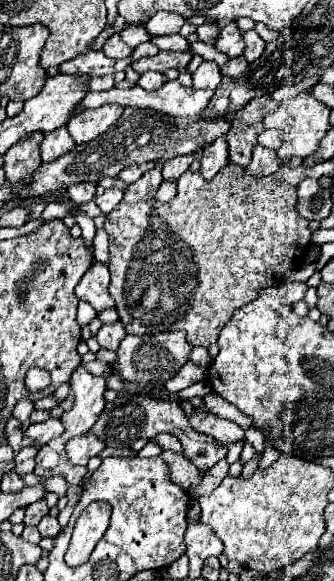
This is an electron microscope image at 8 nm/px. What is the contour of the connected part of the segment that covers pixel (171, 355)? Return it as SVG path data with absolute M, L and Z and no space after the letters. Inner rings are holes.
M168 331L168 333L158 333L158 335L126 335L120 341L120 347L116 351L118 373L124 381L136 383L140 387L164 385L164 381L172 377L174 371L188 361L190 349L192 347L186 341L186 333L182 331Z

